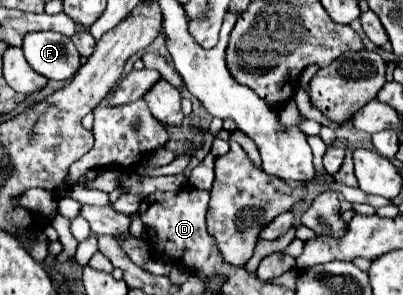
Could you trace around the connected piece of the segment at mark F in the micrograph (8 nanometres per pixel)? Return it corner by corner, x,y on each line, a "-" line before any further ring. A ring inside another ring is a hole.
30,32
22,50
28,64
50,80
70,80
80,68
80,54
74,42
60,32

